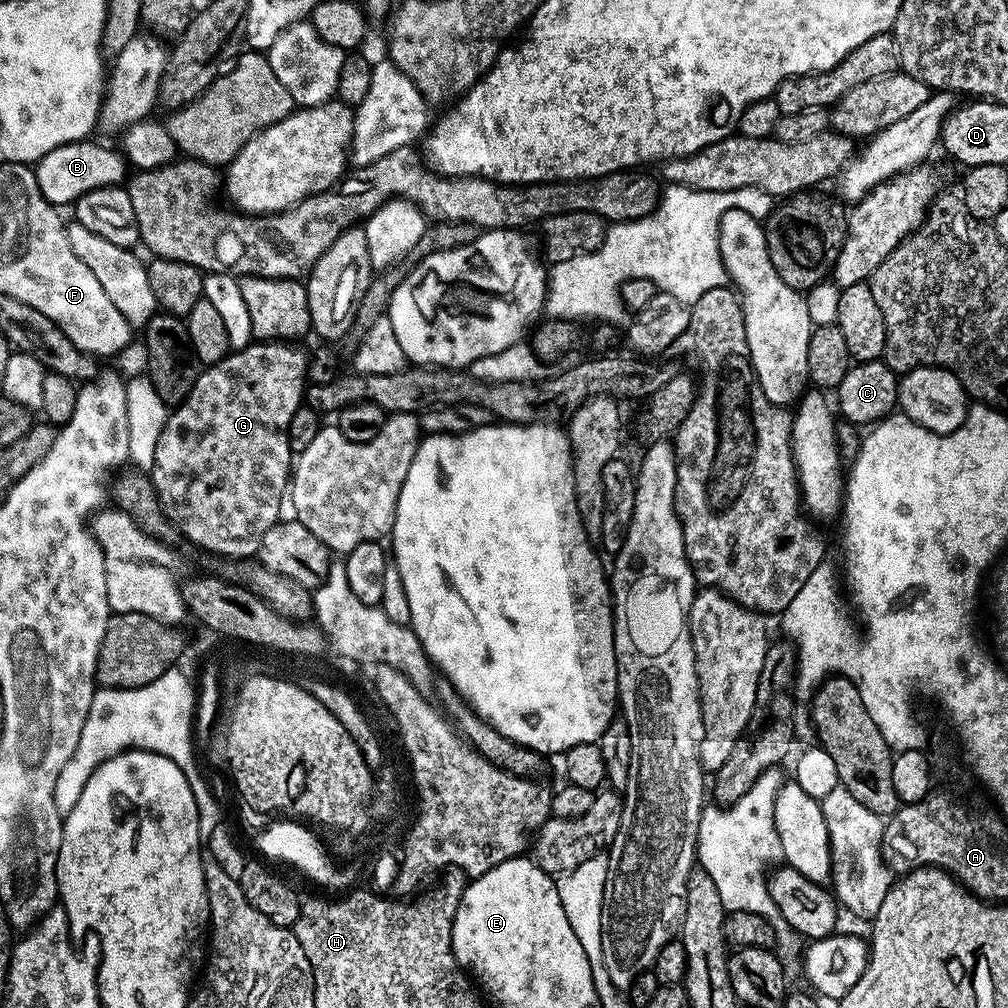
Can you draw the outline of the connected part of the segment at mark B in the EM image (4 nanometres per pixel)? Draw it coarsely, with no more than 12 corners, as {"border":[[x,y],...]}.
{"border":[[85,138],[55,147],[34,166],[57,208],[118,186],[128,163]]}

